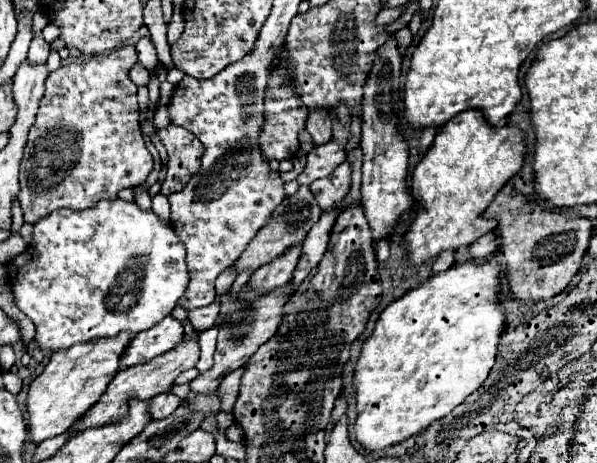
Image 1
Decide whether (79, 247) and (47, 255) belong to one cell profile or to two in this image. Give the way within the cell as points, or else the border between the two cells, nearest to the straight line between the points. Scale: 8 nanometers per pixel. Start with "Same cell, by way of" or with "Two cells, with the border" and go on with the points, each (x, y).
Same cell, by way of (63, 250)

